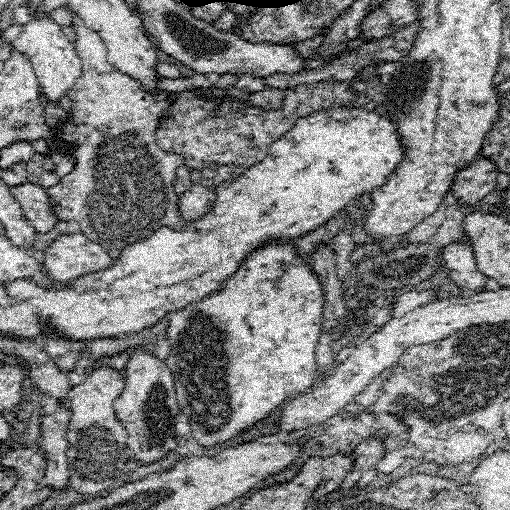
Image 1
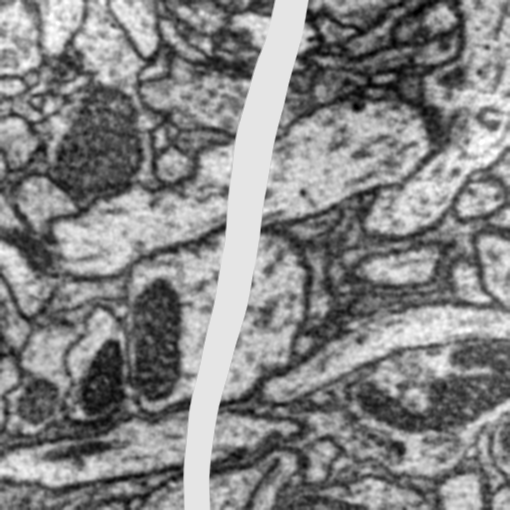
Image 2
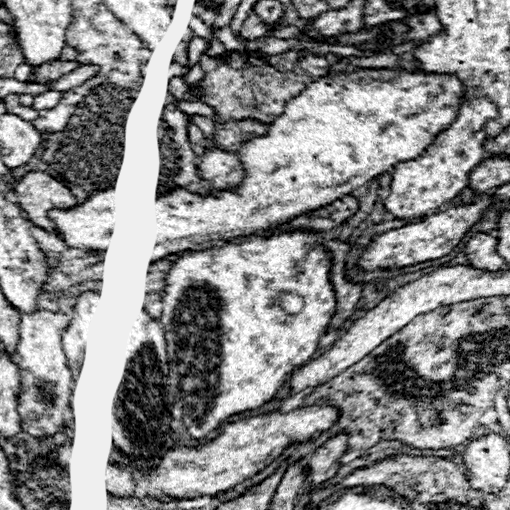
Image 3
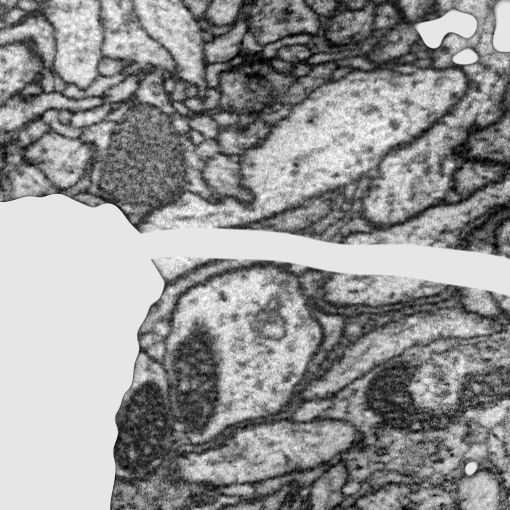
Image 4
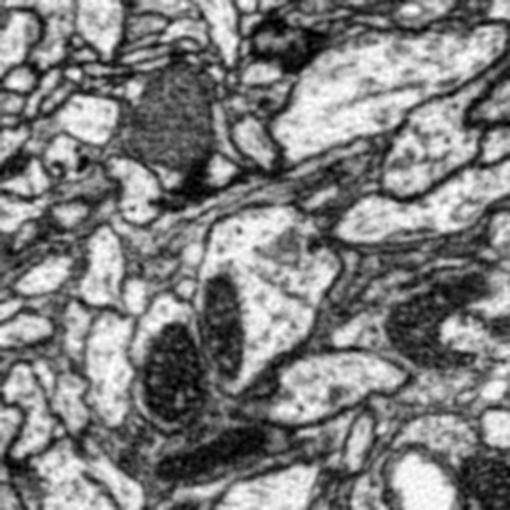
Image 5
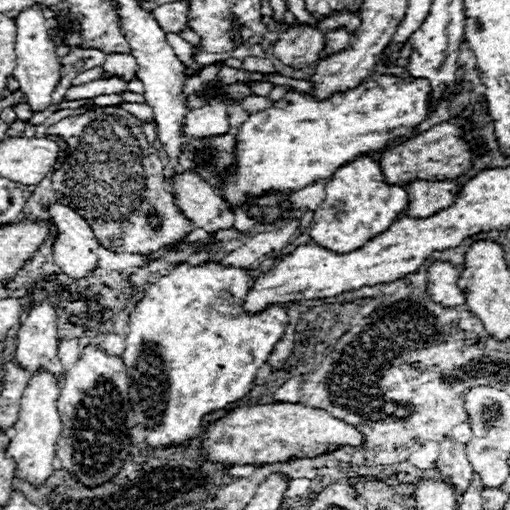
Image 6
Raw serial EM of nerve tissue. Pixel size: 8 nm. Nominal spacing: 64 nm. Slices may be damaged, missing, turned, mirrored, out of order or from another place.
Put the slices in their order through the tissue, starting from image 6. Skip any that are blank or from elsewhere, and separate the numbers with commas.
6, 5, 4, 3, 2, 1

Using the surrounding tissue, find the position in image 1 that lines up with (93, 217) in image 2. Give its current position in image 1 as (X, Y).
(130, 269)

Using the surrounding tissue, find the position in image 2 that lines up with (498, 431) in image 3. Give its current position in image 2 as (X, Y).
(475, 473)

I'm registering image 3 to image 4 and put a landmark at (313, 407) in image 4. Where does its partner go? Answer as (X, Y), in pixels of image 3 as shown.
(313, 389)

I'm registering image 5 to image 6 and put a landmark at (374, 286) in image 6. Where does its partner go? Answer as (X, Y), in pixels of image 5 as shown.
(437, 241)

